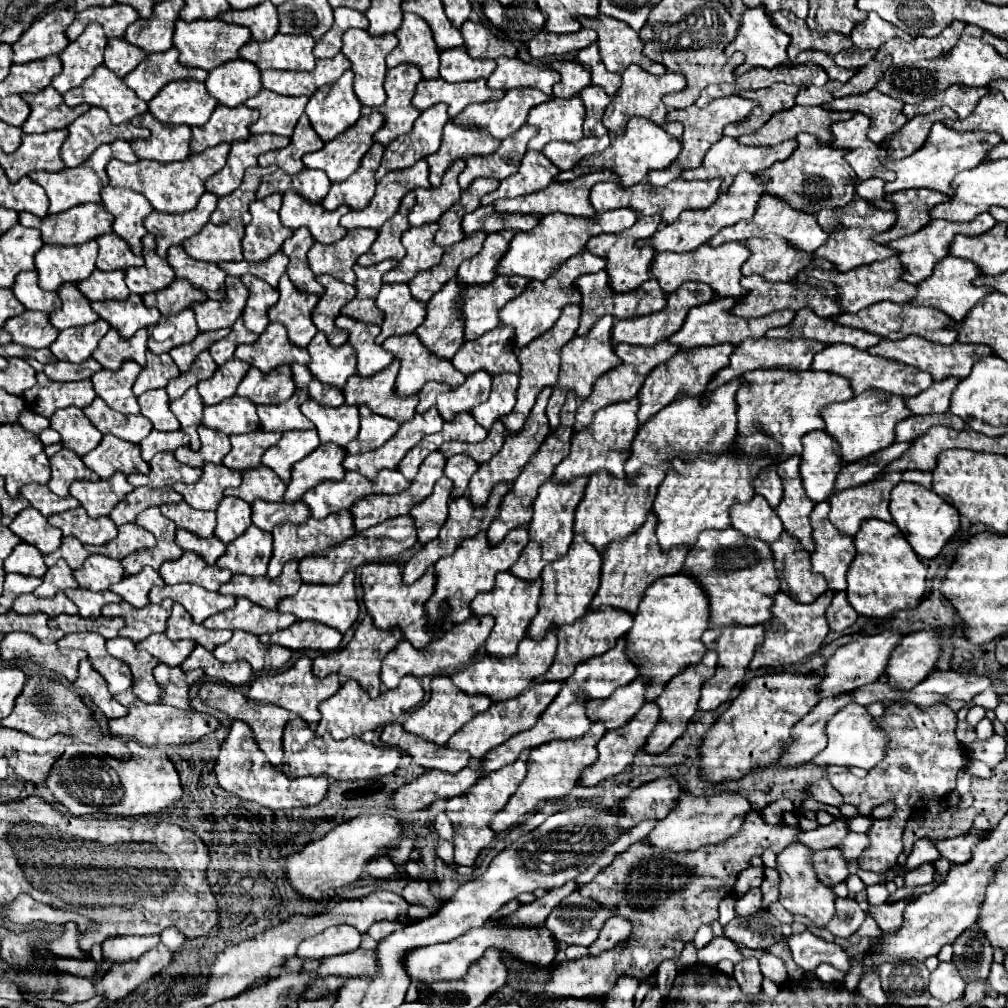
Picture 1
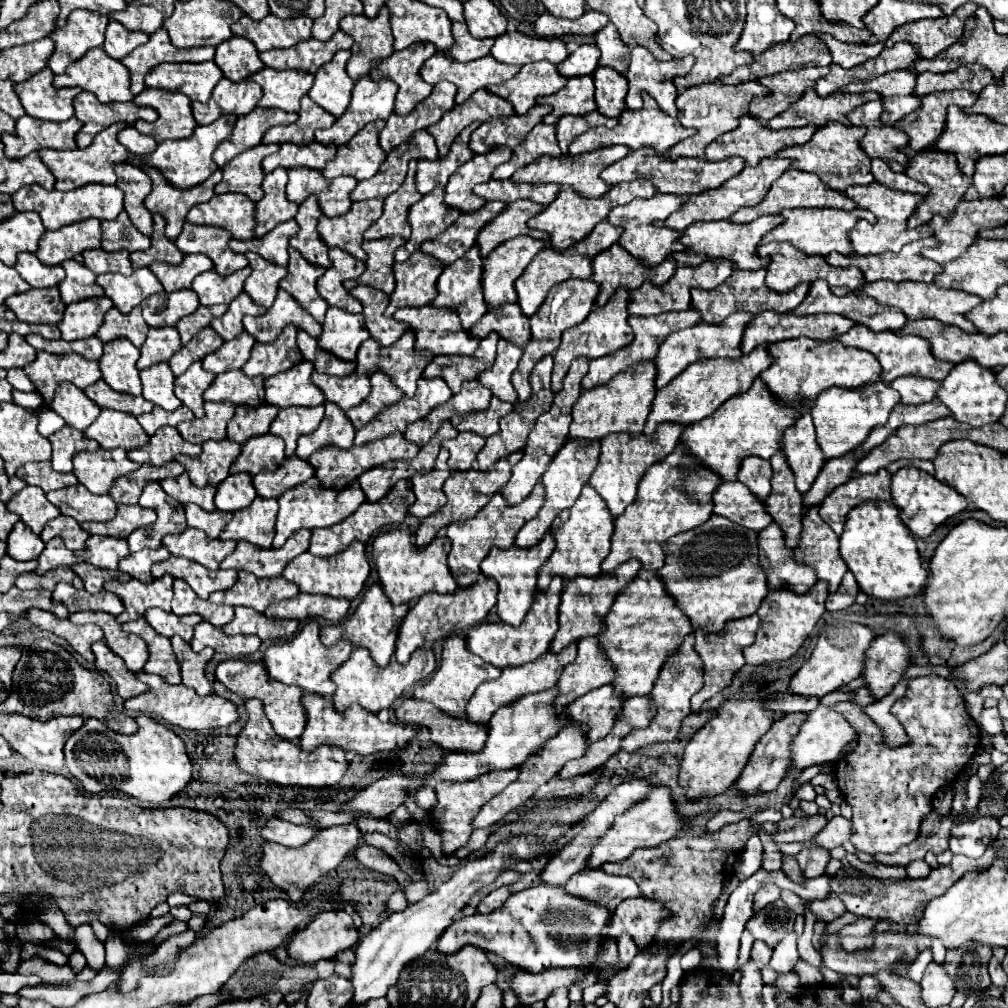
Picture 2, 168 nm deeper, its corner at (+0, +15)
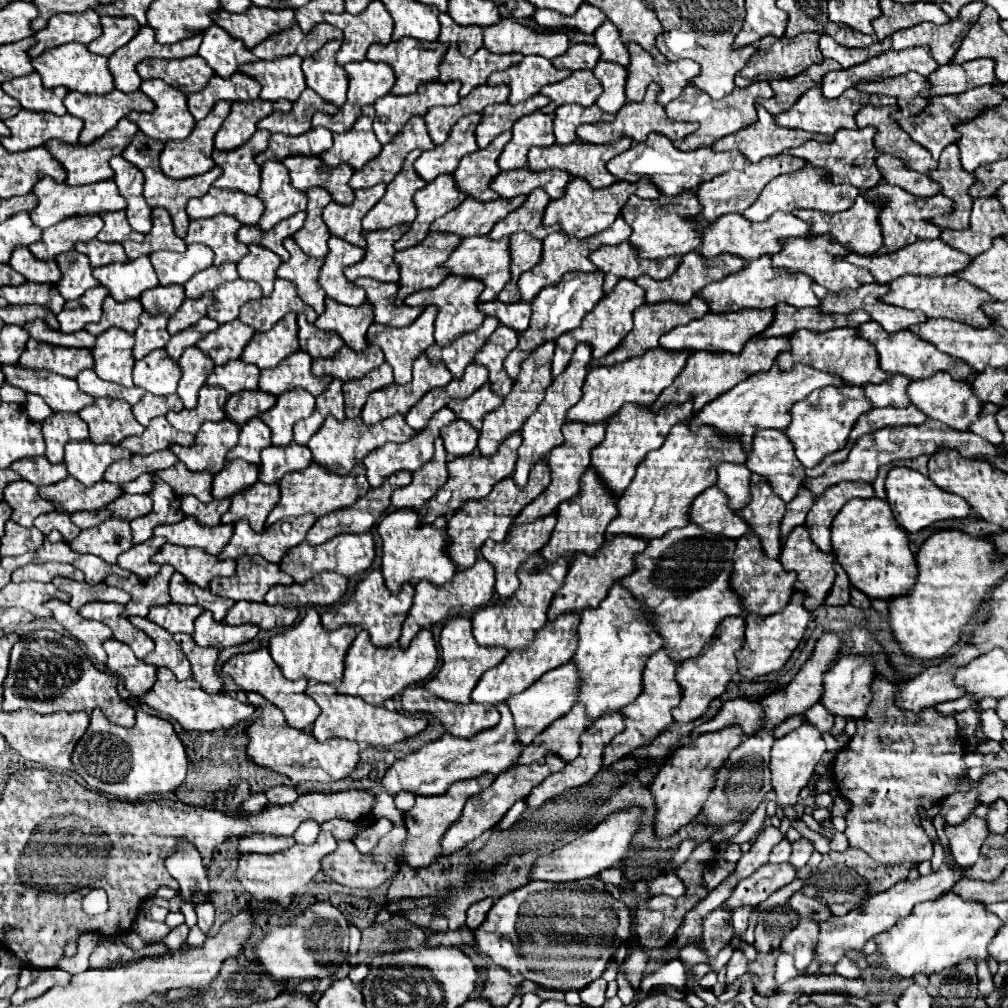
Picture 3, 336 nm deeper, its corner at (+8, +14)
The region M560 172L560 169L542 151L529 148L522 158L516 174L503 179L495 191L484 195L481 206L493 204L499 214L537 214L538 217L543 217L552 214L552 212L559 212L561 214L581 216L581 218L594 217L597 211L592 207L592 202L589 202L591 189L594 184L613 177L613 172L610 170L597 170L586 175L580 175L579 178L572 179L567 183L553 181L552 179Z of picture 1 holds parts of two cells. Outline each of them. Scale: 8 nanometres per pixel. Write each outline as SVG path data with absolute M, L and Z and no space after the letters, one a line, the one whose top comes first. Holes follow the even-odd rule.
M529 148L516 174L503 179L495 191L484 195L481 206L494 204L502 198L520 198L522 195L543 190L560 172L560 169L542 151Z
M597 170L589 172L586 175L580 175L579 178L572 179L567 183L560 181L552 181L548 187L536 193L522 195L520 198L502 198L494 202L496 212L499 214L537 214L543 217L552 212L568 214L573 216L581 216L581 218L591 218L597 214L596 209L589 202L589 195L594 184L601 183L613 177L610 170Z

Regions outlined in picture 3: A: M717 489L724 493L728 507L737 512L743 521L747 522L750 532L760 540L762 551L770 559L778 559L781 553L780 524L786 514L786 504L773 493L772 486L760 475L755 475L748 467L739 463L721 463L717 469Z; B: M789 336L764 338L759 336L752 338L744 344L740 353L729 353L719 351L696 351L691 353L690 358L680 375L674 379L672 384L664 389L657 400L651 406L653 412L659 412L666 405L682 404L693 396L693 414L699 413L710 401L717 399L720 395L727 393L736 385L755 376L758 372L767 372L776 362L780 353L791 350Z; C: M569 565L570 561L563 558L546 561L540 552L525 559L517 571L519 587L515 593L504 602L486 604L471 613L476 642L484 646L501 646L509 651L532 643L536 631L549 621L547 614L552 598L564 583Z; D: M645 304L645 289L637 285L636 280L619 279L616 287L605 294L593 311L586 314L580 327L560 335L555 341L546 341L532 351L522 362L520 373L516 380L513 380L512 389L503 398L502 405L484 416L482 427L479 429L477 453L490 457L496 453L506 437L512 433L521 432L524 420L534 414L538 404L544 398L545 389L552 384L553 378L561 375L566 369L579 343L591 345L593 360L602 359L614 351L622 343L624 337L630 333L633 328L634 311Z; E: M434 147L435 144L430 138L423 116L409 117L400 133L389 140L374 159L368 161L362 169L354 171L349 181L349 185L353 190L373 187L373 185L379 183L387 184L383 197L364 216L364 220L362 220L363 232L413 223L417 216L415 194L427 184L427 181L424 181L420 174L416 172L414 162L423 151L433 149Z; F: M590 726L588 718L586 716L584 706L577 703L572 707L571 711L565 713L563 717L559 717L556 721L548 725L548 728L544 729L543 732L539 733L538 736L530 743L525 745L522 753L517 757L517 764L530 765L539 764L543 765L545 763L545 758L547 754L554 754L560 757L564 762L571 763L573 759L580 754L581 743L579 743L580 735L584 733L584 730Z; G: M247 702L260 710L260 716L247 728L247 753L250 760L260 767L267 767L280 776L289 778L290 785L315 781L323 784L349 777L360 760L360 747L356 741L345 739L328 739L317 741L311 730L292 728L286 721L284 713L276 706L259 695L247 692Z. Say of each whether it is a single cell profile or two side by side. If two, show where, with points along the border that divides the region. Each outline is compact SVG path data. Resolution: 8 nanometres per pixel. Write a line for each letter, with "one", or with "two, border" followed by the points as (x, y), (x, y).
A: two, border (752, 473), (749, 479), (750, 496), (748, 501), (736, 511)
B: one
C: one
D: two, border (555, 341), (551, 361), (551, 375), (553, 377)
E: two, border (422, 152), (418, 148), (412, 150), (403, 159), (401, 169), (387, 184)
F: one
G: one

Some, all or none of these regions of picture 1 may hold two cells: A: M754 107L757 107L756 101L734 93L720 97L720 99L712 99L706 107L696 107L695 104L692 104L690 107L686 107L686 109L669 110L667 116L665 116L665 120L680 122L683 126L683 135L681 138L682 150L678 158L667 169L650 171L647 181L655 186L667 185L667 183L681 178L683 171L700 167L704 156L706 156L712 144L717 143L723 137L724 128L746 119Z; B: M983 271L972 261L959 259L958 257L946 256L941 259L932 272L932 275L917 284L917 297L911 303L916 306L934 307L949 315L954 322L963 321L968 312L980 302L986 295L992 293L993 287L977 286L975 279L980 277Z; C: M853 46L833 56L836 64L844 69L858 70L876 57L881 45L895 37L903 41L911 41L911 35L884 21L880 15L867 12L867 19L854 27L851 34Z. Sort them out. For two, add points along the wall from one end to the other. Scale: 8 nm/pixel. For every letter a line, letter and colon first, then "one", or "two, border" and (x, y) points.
A: one
B: one
C: one

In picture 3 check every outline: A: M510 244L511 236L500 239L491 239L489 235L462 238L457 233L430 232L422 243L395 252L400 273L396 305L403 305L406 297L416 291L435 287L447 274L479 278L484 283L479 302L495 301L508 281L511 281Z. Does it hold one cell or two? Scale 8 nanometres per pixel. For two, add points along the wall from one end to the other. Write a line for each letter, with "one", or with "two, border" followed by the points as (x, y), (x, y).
A: two, border (462, 238), (443, 264), (449, 273)

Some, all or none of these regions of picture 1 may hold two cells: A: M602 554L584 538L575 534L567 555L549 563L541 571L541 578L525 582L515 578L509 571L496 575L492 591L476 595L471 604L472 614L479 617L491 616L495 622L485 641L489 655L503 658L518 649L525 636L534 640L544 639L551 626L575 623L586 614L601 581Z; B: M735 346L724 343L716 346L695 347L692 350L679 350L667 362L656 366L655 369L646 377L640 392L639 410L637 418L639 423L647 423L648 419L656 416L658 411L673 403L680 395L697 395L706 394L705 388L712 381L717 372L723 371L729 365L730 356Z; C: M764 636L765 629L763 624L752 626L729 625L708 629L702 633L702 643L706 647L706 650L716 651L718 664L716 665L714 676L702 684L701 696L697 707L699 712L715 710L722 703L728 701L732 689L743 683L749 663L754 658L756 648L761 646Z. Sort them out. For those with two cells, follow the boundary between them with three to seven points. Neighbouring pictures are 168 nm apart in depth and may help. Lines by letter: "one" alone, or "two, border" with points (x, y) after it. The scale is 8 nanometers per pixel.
A: two, border (541, 578), (537, 610), (529, 622), (526, 631), (527, 635)
B: one
C: one

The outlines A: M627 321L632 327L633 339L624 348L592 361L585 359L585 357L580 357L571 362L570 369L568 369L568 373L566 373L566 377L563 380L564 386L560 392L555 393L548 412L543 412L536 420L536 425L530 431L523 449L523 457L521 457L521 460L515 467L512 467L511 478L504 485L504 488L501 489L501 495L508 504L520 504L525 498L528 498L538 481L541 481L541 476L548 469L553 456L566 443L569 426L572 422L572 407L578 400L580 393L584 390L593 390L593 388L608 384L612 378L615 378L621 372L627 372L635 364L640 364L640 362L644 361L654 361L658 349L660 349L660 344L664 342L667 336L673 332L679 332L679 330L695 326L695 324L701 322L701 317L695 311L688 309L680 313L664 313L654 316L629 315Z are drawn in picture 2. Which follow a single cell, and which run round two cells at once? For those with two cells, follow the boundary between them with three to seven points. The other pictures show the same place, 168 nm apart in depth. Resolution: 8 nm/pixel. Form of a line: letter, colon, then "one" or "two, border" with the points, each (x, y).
A: two, border (589, 361), (587, 372), (580, 380), (582, 391)

